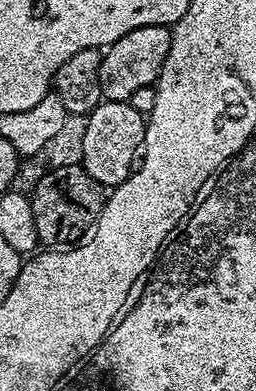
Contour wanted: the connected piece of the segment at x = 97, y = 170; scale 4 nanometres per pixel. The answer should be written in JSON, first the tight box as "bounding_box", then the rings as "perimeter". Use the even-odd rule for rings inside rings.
{"bounding_box":[81,100,146,188],"perimeter":[[[105,100],[98,104],[89,113],[86,130],[83,133],[81,167],[85,168],[87,174],[91,174],[91,178],[95,178],[95,182],[99,182],[102,188],[116,188],[135,170],[135,161],[145,142],[146,123],[146,113],[135,110],[135,106],[124,100]]]}

